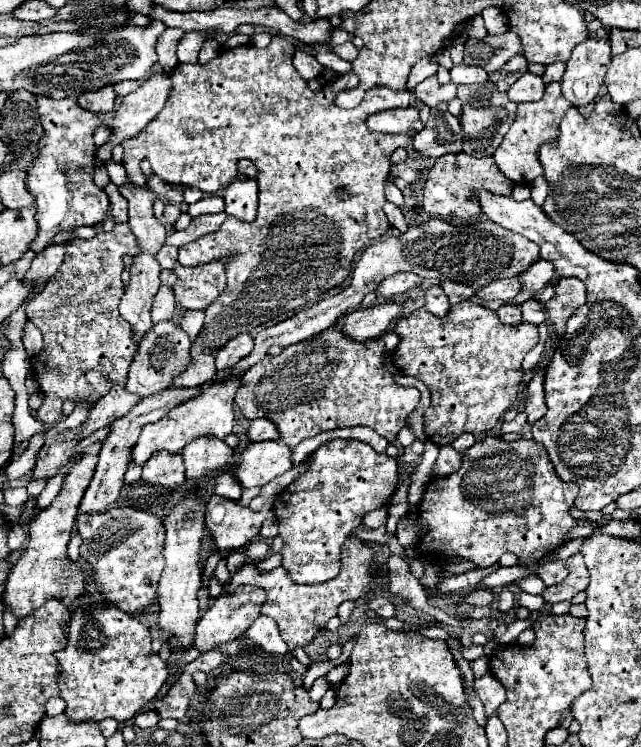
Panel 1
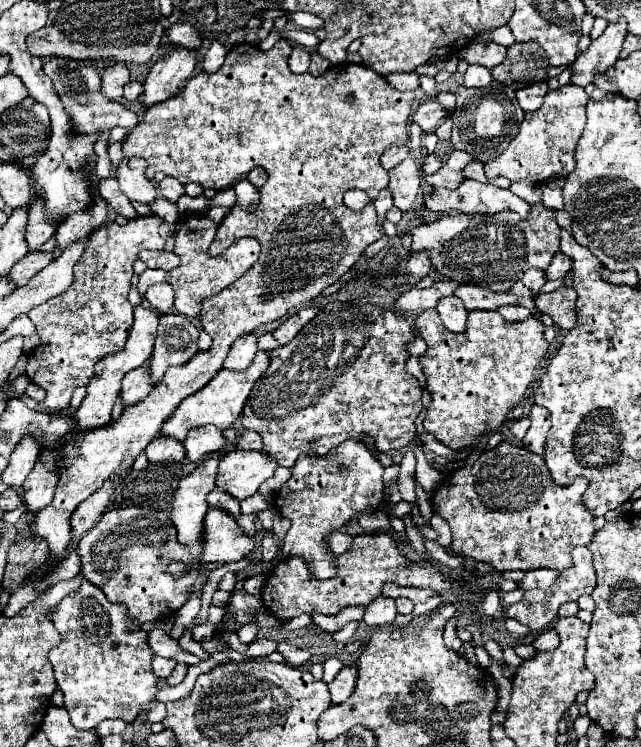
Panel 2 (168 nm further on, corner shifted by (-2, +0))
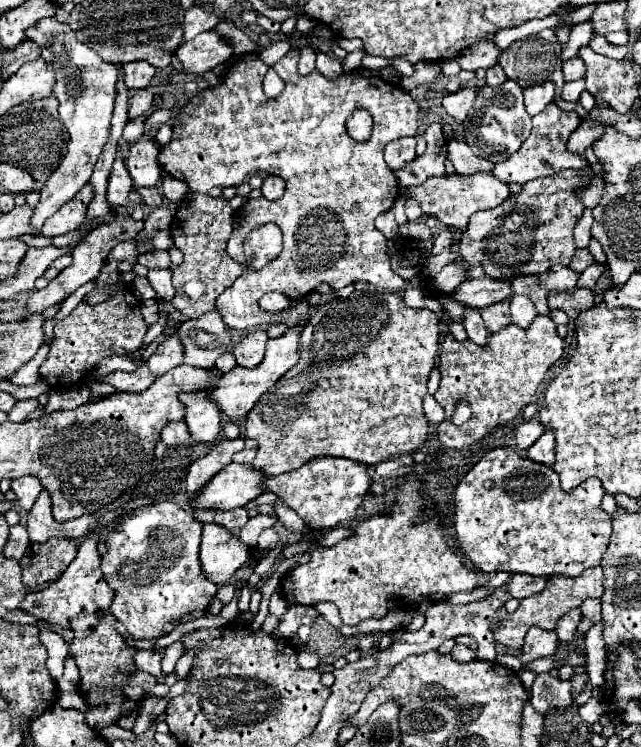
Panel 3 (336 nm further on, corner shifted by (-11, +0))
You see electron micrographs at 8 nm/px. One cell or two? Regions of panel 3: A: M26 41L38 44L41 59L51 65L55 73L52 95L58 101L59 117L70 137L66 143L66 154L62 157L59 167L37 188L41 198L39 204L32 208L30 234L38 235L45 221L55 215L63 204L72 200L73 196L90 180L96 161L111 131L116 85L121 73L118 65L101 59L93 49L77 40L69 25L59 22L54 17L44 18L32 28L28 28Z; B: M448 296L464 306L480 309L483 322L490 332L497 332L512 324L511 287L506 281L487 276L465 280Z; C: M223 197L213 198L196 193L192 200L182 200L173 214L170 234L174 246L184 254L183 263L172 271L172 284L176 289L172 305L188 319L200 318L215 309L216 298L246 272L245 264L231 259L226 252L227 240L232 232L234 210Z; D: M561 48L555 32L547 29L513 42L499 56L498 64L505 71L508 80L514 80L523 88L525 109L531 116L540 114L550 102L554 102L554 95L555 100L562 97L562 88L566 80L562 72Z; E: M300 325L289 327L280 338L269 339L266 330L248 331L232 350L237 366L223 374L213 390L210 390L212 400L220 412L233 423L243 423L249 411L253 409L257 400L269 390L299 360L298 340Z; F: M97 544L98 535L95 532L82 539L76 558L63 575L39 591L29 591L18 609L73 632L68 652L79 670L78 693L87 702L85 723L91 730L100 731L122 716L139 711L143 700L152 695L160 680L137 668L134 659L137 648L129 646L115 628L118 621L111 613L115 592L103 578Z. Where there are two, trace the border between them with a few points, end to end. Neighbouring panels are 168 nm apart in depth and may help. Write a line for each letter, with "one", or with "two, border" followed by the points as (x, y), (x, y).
A: one
B: two, border (509, 299), (501, 299), (480, 309)
C: one
D: two, border (523, 89), (530, 85), (550, 80), (554, 84), (554, 94)
E: two, border (269, 339), (265, 343), (265, 351), (260, 363), (251, 368), (238, 365)
F: one

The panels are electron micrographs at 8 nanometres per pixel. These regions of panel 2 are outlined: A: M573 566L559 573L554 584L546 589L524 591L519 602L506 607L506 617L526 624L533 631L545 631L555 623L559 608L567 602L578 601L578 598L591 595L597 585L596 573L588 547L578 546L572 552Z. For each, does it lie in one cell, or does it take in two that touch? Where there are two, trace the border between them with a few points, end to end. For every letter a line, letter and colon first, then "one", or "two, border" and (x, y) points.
A: one

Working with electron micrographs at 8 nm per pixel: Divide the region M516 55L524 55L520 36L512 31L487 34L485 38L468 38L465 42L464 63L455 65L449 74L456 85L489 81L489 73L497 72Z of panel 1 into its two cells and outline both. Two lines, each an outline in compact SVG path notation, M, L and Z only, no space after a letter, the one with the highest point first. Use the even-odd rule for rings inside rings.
M516 33L487 34L482 39L466 39L463 64L478 65L486 73L492 73L501 70L516 55L524 55L522 41Z
M455 65L449 72L451 82L456 85L470 85L489 81L489 73L478 65Z

